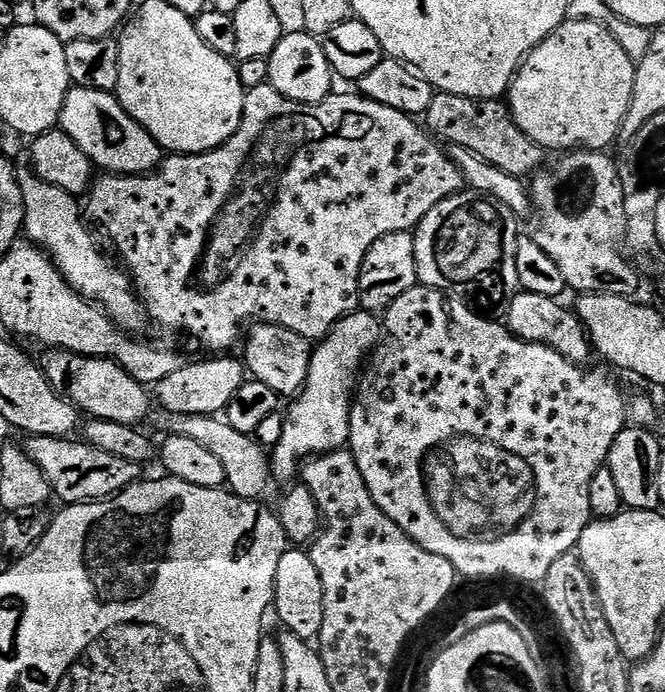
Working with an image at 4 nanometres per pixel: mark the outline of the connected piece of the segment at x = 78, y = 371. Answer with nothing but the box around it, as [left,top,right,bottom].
[42,348,154,426]

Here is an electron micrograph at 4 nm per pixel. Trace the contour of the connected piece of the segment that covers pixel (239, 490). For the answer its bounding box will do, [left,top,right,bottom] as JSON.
[159,411,270,501]

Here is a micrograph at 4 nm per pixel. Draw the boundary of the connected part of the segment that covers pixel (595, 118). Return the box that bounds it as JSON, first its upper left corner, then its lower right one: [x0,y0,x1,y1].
[506,19,636,150]

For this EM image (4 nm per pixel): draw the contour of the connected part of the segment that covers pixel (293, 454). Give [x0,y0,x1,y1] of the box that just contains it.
[270,310,381,480]

